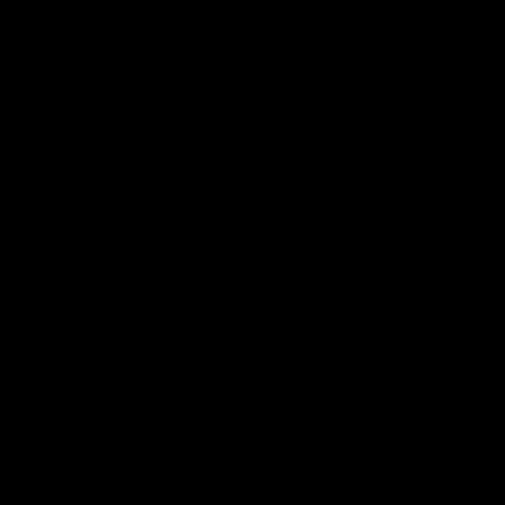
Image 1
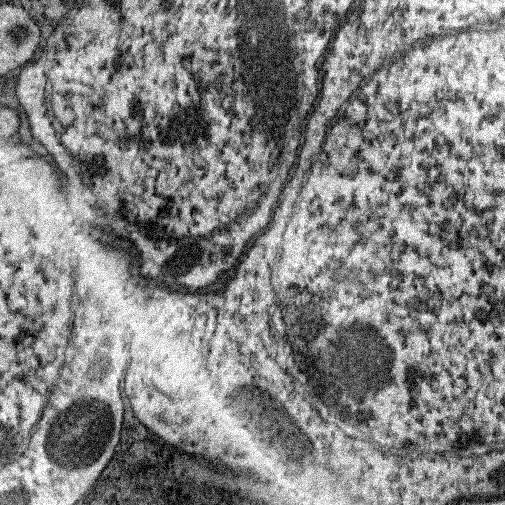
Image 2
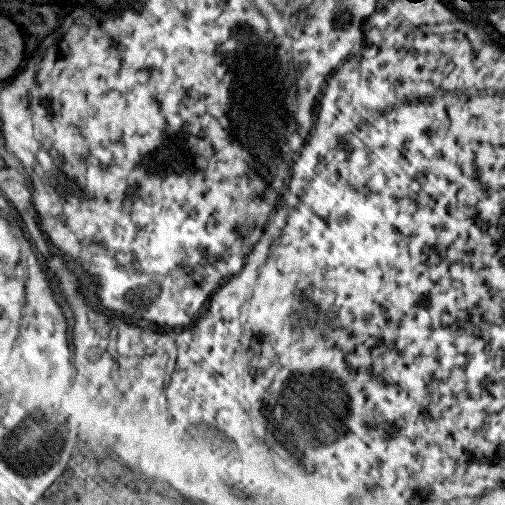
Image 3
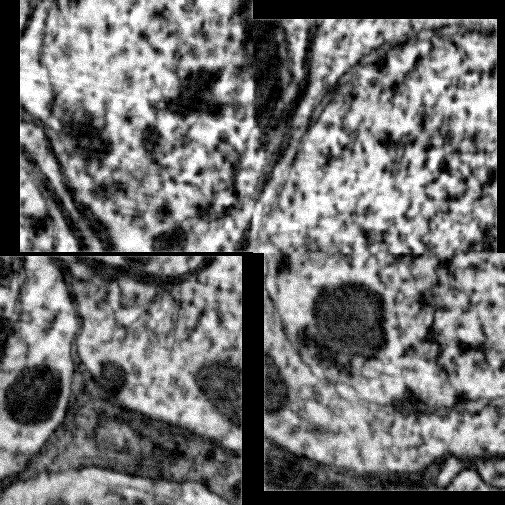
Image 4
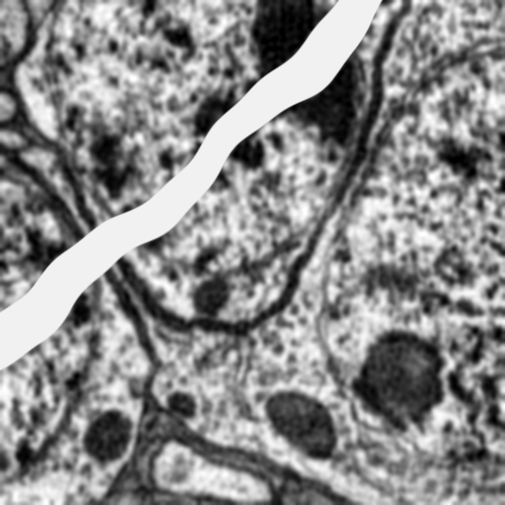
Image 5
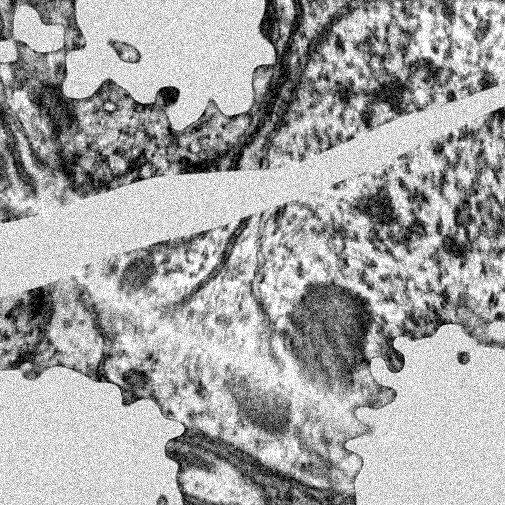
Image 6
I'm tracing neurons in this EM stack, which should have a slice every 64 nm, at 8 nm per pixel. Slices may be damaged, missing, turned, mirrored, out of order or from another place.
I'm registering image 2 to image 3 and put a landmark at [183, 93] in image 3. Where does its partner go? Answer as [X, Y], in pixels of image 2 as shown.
[195, 63]

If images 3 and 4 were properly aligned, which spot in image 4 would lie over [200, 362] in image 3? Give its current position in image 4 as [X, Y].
[207, 302]

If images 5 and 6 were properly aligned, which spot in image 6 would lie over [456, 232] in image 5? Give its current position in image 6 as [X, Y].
[389, 192]

